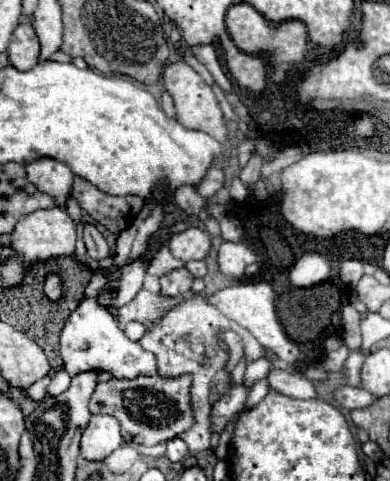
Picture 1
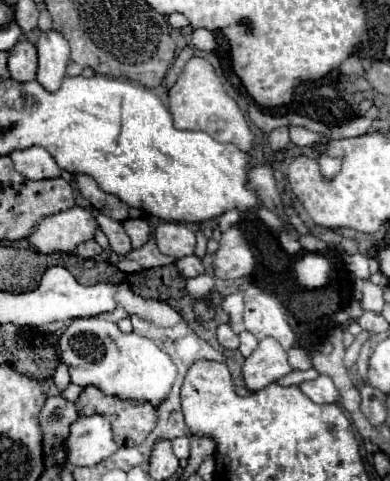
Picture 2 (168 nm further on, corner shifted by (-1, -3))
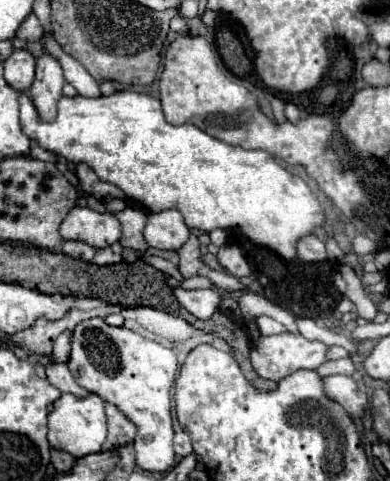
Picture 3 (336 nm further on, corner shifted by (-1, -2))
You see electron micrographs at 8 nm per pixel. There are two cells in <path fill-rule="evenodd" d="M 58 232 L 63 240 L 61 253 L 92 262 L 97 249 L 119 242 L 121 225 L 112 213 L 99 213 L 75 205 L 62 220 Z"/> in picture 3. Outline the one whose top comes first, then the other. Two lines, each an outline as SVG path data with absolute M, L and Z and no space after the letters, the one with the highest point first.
M75 205L62 220L58 232L63 241L82 241L97 249L119 242L121 225L112 213L99 213Z
M70 240L63 241L61 244L61 253L65 253L69 257L74 259L92 262L94 253L96 253L96 248L88 245L87 243L82 243L82 241Z

